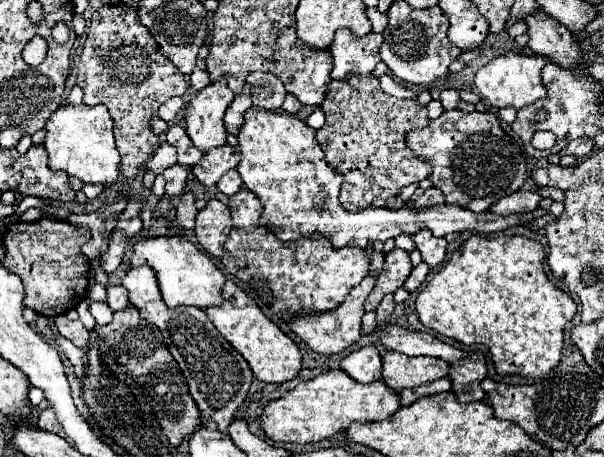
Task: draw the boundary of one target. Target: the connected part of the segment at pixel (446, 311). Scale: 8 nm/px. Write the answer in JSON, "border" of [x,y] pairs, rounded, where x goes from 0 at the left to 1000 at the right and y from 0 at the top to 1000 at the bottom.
{"border":[[[780,514],[694,637],[687,654],[690,689],[704,716],[727,733],[747,737],[770,755],[800,751],[813,768],[820,807],[829,821],[863,821],[879,829],[899,825],[925,799],[935,759],[932,720],[955,681],[952,659],[909,615],[899,567],[902,545],[882,523],[863,514],[829,514],[816,523]]]}

